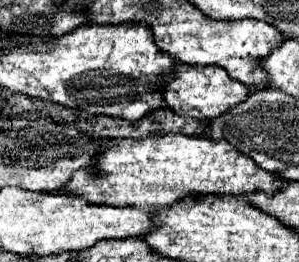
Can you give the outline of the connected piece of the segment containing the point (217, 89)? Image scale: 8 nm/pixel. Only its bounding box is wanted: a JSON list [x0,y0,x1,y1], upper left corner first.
[161,63,249,119]

